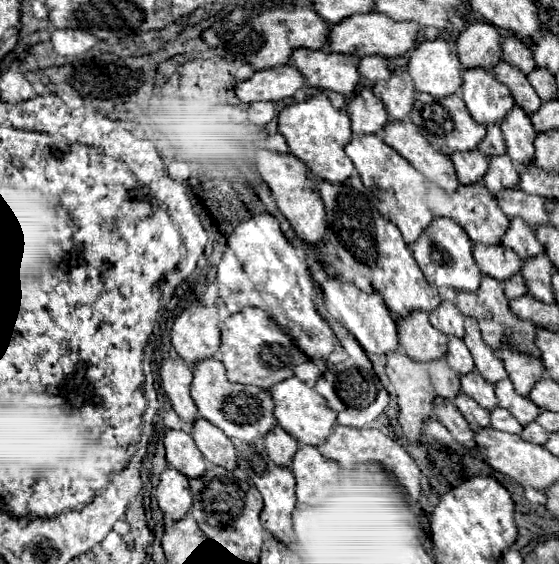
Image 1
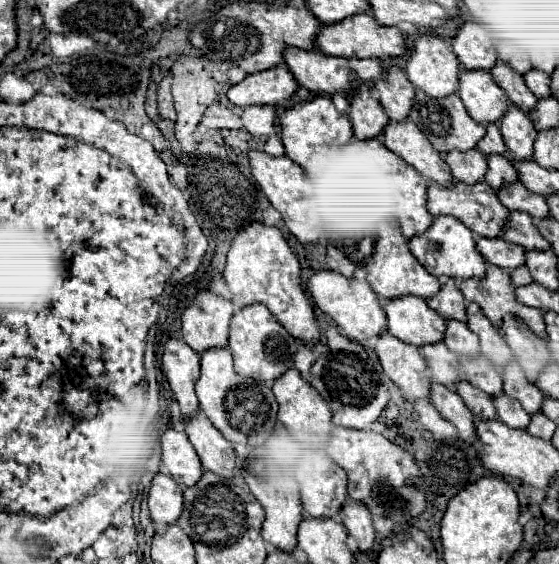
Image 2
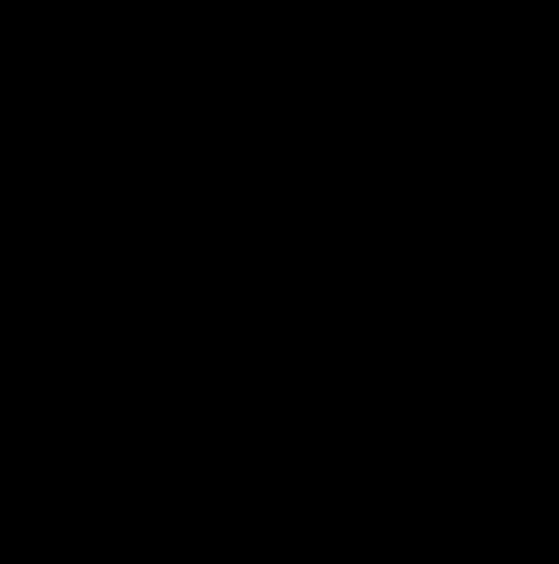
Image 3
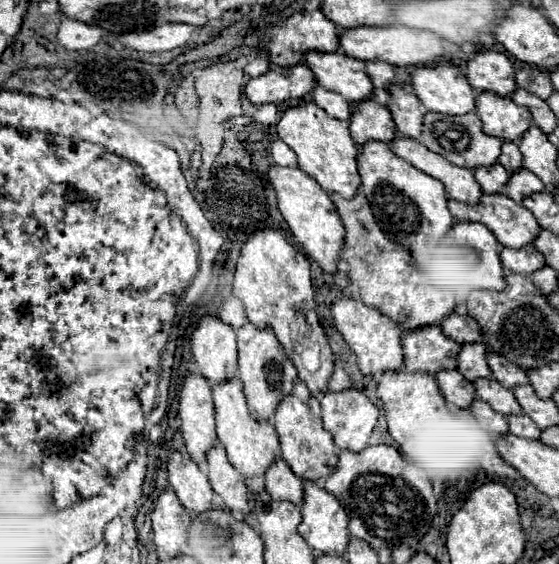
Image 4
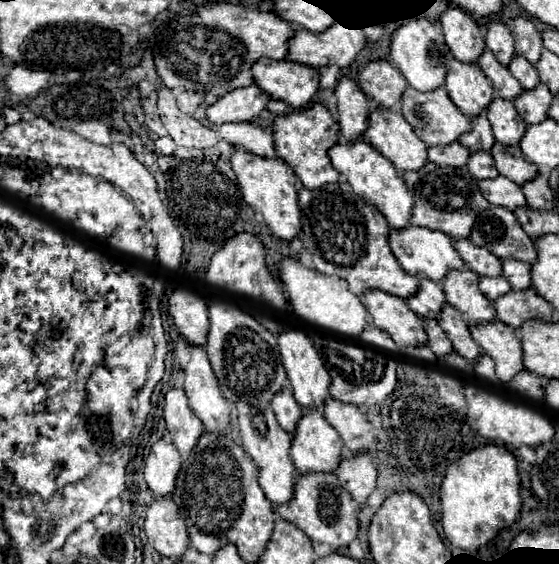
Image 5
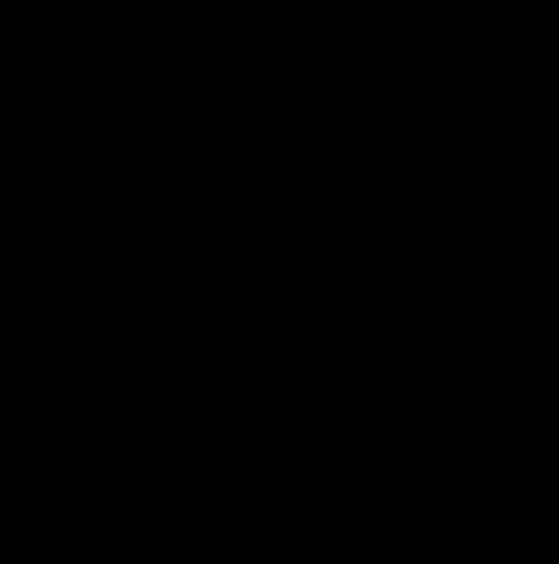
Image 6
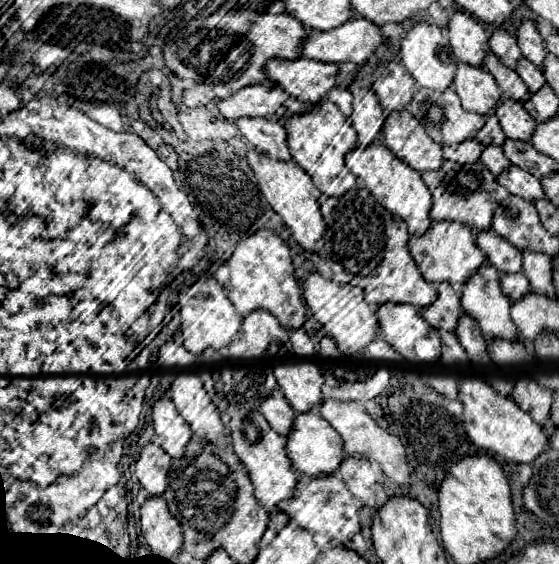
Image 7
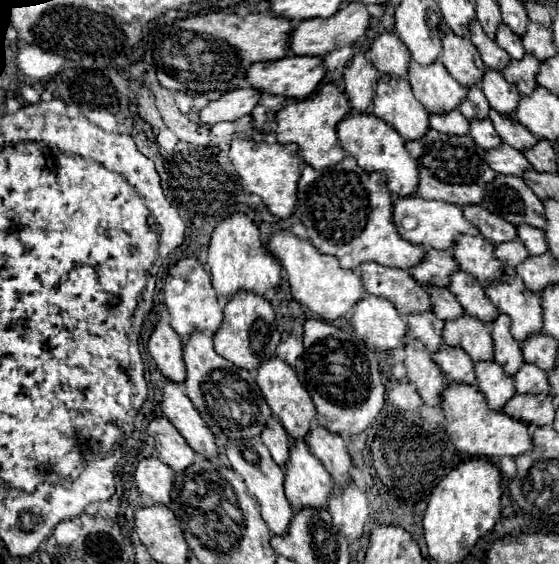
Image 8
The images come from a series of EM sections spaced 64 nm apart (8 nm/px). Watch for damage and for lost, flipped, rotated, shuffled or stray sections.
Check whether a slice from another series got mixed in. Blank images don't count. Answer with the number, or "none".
none

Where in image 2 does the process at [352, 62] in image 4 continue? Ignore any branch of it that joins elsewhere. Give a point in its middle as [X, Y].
[322, 74]

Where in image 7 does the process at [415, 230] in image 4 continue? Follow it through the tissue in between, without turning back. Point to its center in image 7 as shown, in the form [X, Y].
[400, 188]

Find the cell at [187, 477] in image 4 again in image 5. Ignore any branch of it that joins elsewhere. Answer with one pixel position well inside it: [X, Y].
[180, 420]

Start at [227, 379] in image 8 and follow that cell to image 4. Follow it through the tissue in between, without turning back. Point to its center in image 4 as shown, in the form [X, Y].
[251, 446]

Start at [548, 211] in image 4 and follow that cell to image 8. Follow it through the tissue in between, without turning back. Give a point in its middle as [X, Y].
[506, 160]

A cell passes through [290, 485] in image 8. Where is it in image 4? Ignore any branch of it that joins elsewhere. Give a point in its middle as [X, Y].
[325, 527]

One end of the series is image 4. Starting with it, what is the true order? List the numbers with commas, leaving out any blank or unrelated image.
4, 1, 2, 7, 5, 8

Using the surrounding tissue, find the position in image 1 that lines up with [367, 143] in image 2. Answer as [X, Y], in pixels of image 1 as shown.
[365, 135]

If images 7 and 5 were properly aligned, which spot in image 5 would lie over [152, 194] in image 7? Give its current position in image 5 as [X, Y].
[136, 207]

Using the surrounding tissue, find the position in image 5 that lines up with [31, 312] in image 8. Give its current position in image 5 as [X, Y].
[38, 286]

